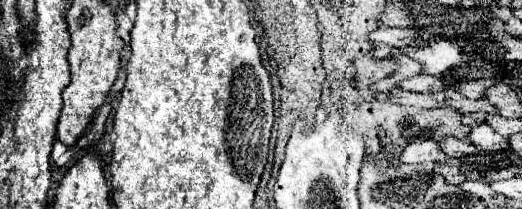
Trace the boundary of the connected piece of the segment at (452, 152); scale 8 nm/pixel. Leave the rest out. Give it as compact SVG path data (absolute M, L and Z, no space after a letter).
M445 137L440 141L443 152L453 158L460 158L461 156L468 156L480 152L479 147L473 144L468 144L466 141L459 140L454 137Z

